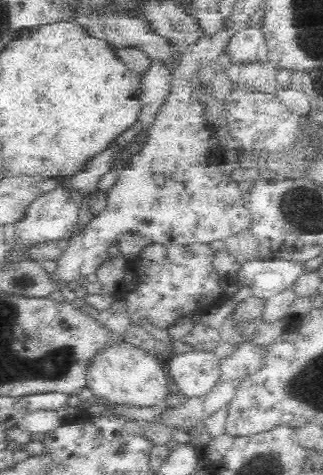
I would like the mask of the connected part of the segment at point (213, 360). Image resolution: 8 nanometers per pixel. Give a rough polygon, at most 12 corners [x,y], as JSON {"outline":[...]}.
{"outline":[[213,352],[172,355],[176,398],[207,395],[221,377]]}

